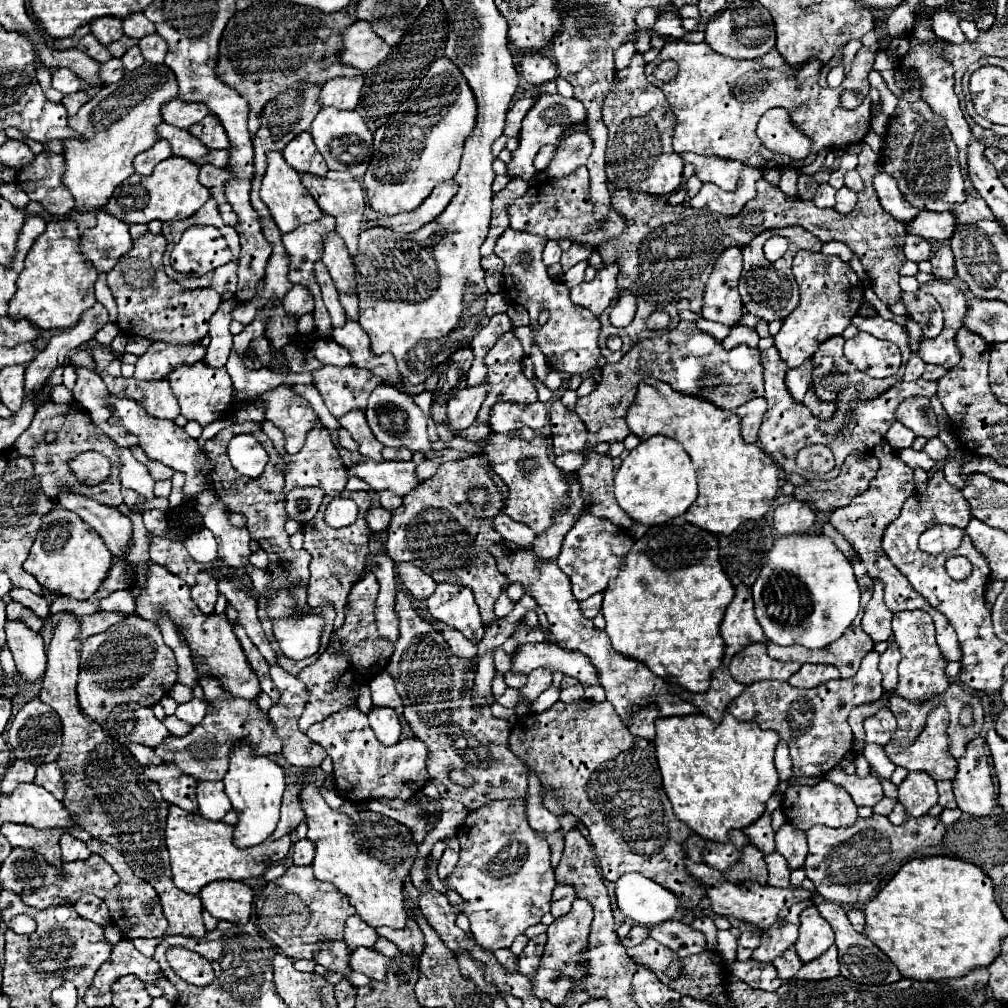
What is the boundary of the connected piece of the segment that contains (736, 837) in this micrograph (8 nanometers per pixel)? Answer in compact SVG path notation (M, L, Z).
M741 830L729 832L729 842L705 842L705 852L703 852L703 862L709 864L715 870L727 870L729 866L737 864L741 856L741 848L749 844L749 838Z

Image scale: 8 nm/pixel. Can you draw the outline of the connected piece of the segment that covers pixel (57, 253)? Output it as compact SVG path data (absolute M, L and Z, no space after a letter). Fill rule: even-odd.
M65 218L47 224L47 230L25 256L25 268L17 278L17 292L9 302L9 318L29 320L43 330L73 328L81 314L97 302L94 285L98 272L79 252L79 238L75 220Z

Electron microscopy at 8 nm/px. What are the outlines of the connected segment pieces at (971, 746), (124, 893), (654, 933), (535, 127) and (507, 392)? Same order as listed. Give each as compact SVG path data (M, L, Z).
M977 736L972 740L973 742L967 744L967 752L959 760L957 776L953 778L953 794L955 794L955 802L957 802L959 810L963 810L967 814L975 814L975 816L991 814L991 810L995 806L995 788L993 788L993 780L991 780L991 770L989 770L983 739L984 737Z
M89 840L87 842L87 848L93 852L93 854L99 854L105 858L105 862L111 864L111 868L119 874L121 882L119 886L115 886L107 896L105 896L105 904L109 908L109 914L111 914L111 920L113 924L121 930L121 936L123 938L161 938L161 934L165 934L167 930L167 920L163 916L163 910L161 910L161 902L159 902L159 896L155 892L155 888L151 884L147 884L145 880L137 878L133 874L133 870L127 866L127 862L123 860L123 856L107 842L99 842L99 840Z
M669 920L669 922L661 922L661 924L653 926L649 936L653 940L669 946L673 952L677 952L679 958L707 950L707 942L705 942L703 932L683 924L679 920Z
M539 94L533 108L525 114L525 118L521 122L519 146L511 154L511 162L507 164L507 176L521 178L521 180L533 180L533 176L535 176L533 160L535 160L539 148L545 144L557 144L567 126L571 126L575 122L583 122L583 120L585 120L585 108L577 98L563 98L561 94Z
M507 332L505 336L501 336L501 340L497 340L497 344L489 350L489 354L485 356L485 364L489 368L487 372L487 382L491 384L491 392L487 394L479 414L477 414L477 420L483 420L487 422L489 420L489 410L495 402L499 400L511 400L511 402L519 402L519 404L533 404L537 402L537 390L535 386L525 378L525 374L521 372L521 360L523 360L523 348L521 348L521 342L517 340L517 336L513 332Z

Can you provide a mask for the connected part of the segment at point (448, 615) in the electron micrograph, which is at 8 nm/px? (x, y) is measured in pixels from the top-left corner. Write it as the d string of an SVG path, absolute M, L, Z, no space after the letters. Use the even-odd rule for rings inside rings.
M447 582L437 584L433 596L427 598L427 610L435 620L459 630L471 642L479 642L485 634L471 588Z

